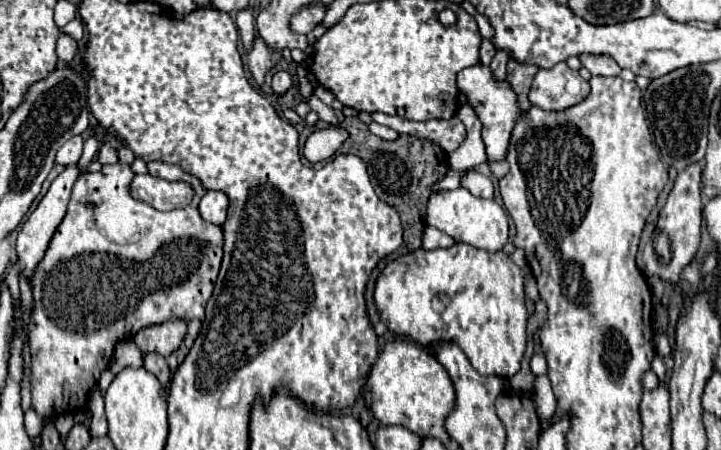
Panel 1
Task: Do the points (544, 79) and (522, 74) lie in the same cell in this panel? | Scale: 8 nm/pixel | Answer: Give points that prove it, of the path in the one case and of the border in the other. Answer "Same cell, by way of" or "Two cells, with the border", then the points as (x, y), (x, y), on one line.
Two cells, with the border (532, 107), (528, 99), (529, 90), (531, 89), (531, 84), (533, 83), (533, 78), (535, 77), (535, 74), (537, 74), (537, 72), (540, 69)

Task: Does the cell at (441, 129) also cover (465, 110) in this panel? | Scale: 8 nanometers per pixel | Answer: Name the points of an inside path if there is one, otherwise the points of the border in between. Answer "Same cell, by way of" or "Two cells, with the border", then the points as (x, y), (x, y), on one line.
Two cells, with the border (447, 156), (455, 152), (466, 138), (465, 125), (455, 115)

